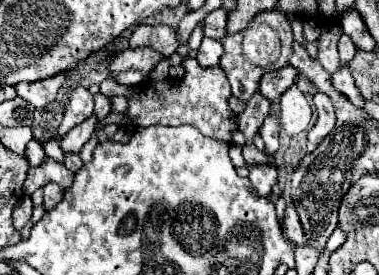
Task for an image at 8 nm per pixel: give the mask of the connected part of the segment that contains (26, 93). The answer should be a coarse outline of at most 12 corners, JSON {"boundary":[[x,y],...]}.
{"boundary":[[67,72],[19,84],[17,94],[35,108],[55,100]]}

